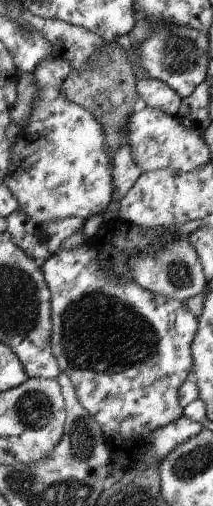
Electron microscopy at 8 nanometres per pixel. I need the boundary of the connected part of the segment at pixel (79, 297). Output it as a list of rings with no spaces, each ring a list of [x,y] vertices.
[[[86,245],[58,252],[53,256],[49,256],[41,264],[53,293],[52,303],[55,318],[55,339],[53,343],[55,355],[59,357],[63,371],[68,373],[68,377],[71,378],[72,385],[75,386],[76,397],[79,397],[80,405],[92,417],[95,417],[96,423],[103,429],[106,439],[113,440],[116,434],[118,434],[118,437],[126,438],[126,441],[134,441],[135,437],[148,437],[148,433],[154,433],[156,429],[162,429],[166,425],[170,425],[172,421],[178,421],[180,417],[184,417],[184,408],[180,403],[182,398],[179,389],[186,383],[186,379],[194,371],[195,363],[192,353],[194,352],[194,335],[196,335],[196,317],[192,315],[187,304],[171,297],[156,295],[144,289],[136,281],[124,279],[120,275],[114,275],[112,269],[106,265],[106,261],[100,261],[96,257],[96,251],[92,251]]]

